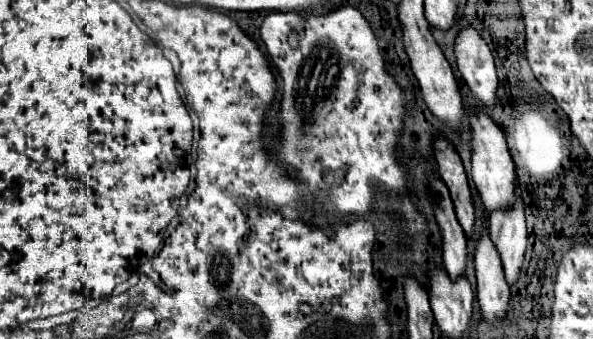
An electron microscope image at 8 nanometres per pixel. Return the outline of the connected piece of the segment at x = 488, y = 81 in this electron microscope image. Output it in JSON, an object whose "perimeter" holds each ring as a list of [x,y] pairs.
{"perimeter":[[[465,27],[457,33],[455,57],[457,57],[457,67],[471,93],[479,99],[481,105],[493,107],[497,91],[495,61],[491,49],[473,27]]]}

